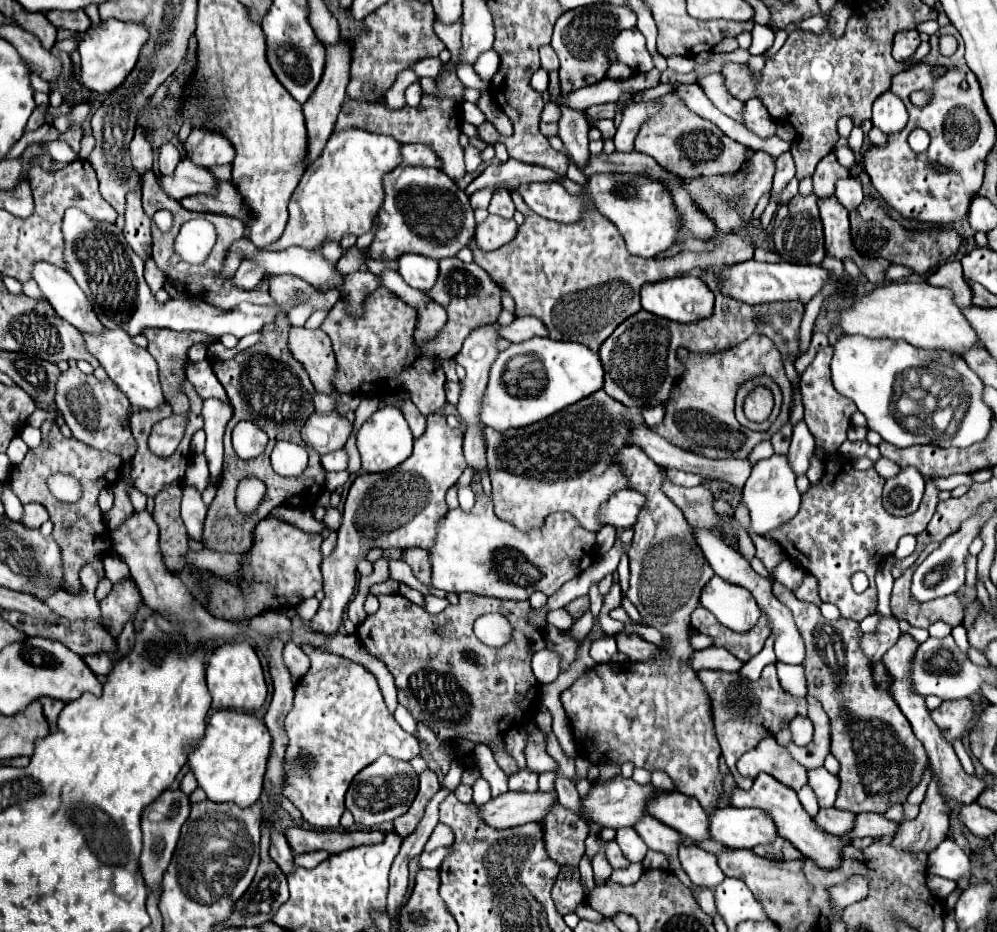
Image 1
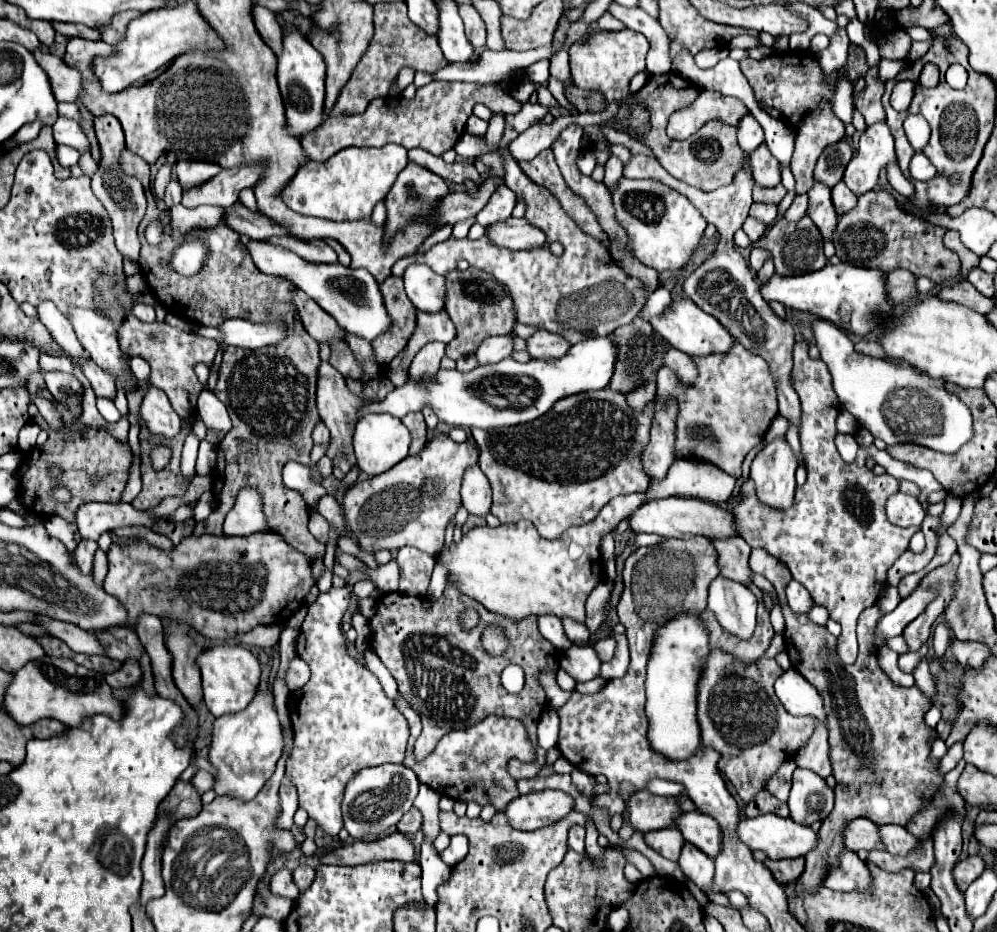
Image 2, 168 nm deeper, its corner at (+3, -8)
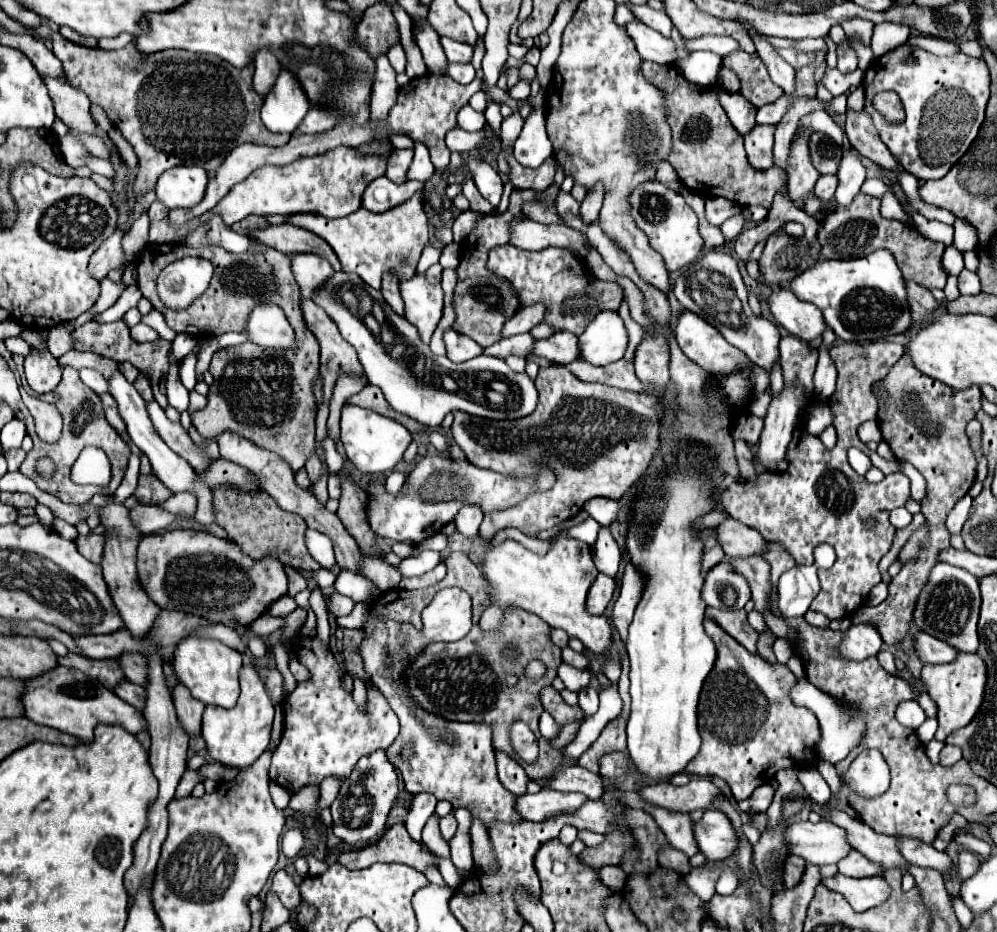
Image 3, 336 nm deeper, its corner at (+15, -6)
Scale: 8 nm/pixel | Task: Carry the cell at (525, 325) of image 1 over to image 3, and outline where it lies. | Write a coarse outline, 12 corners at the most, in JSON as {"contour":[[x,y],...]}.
{"contour":[[555,332],[533,354],[555,364],[579,360],[577,336]]}

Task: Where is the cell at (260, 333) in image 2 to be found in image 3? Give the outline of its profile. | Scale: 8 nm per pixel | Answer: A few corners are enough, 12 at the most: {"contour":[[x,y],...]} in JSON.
{"contour":[[261,304],[245,332],[263,348],[287,350],[295,332],[281,308]]}

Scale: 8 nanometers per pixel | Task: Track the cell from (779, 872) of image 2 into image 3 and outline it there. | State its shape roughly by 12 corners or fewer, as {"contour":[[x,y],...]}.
{"contour":[[789,856],[785,862],[787,888],[801,882],[807,862],[799,856]]}

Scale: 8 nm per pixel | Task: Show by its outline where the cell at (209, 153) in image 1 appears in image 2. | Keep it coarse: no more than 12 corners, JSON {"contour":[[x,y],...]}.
{"contour":[[179,160],[177,180],[183,188],[199,186],[221,172],[221,166]]}

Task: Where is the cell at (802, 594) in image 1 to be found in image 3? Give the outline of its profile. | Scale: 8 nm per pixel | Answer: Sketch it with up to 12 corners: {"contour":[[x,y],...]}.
{"contour":[[807,612],[805,620],[817,628],[829,628],[829,618]]}

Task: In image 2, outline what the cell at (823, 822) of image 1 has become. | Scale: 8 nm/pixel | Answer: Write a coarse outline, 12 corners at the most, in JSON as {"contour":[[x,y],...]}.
{"contour":[[857,818],[845,828],[845,848],[883,848],[877,824]]}

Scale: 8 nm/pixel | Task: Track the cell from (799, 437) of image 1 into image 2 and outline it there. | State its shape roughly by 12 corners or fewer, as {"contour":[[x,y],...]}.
{"contour":[[733,242],[683,290],[777,378],[779,414],[799,428],[789,384],[793,326],[759,294]]}

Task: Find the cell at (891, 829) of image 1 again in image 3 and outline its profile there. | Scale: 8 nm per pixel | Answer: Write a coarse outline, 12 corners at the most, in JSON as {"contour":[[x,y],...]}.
{"contour":[[897,836],[907,862],[933,868],[941,874],[953,870],[947,852],[931,844]]}

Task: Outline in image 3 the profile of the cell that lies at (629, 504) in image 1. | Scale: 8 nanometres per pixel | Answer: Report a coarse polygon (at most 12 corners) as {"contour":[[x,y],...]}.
{"contour":[[727,518],[717,530],[729,558],[769,550],[757,530]]}

